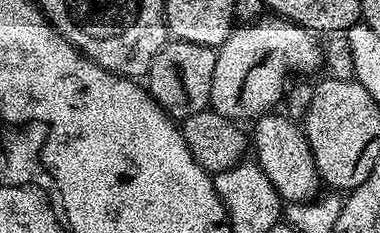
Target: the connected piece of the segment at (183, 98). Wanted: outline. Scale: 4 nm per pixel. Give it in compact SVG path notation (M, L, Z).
M169 39L154 55L146 74L146 88L173 119L198 115L198 111L209 108L210 83L214 79L216 49L211 45Z

